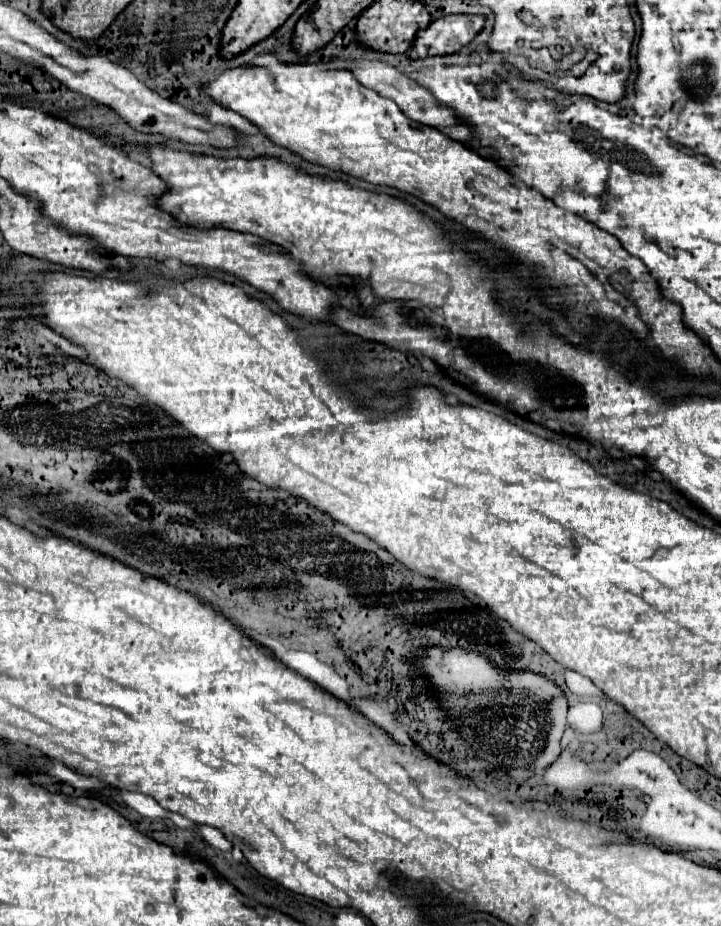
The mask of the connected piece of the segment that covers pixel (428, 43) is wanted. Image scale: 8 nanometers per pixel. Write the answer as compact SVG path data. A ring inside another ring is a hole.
M460 14L438 18L424 32L422 30L418 32L408 58L418 60L426 56L454 54L462 46L466 46L482 30L482 26L484 26L482 16Z

